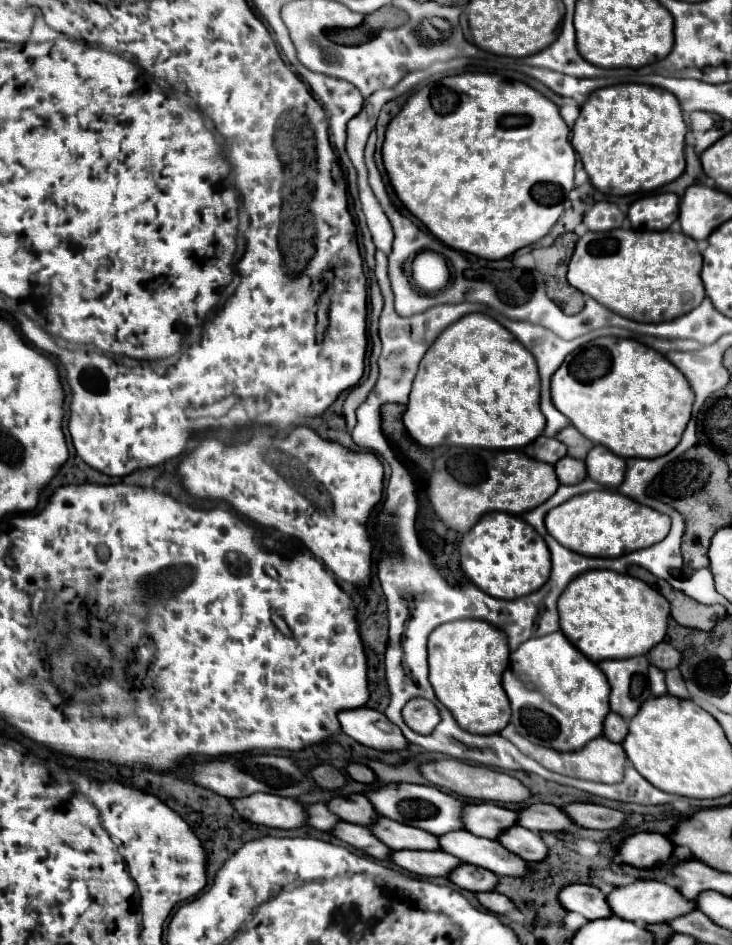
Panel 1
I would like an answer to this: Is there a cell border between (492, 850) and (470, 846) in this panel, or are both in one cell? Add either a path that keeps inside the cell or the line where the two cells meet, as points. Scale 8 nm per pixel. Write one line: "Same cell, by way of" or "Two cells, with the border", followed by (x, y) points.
Same cell, by way of (482, 843)

